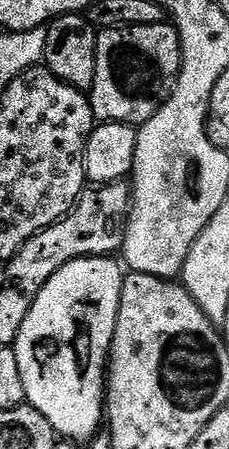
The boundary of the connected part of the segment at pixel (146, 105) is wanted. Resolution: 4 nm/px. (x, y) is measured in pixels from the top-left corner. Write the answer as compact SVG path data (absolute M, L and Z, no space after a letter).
M173 22L98 31L96 77L89 89L90 108L98 123L141 125L157 113L174 91L182 64L182 38Z

